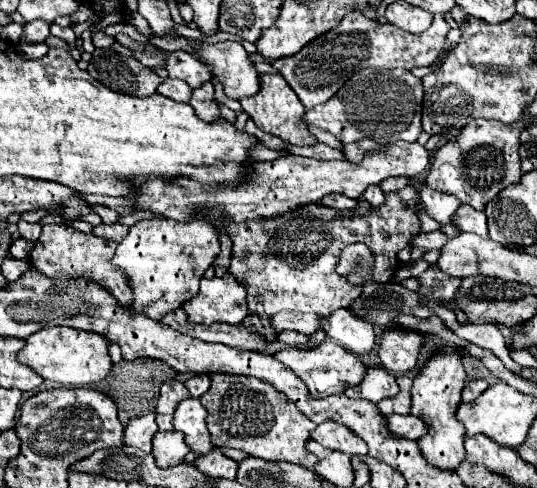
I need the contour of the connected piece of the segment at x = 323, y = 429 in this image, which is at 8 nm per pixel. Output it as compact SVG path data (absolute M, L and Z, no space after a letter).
M336 422L318 424L316 430L312 432L312 440L316 440L326 448L332 448L350 456L364 456L368 452L368 446L358 436L352 436L352 432L344 428L344 424L336 424Z

